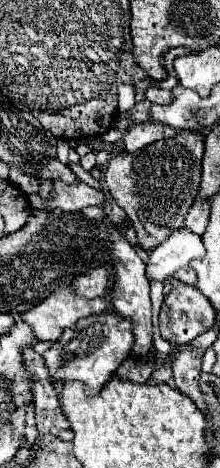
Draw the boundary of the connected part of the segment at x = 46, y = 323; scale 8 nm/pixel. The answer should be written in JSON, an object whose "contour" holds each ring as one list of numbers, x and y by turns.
{"contour":[[64,286,54,290,44,302,22,312,22,320,32,328,36,340,56,342,62,330,72,328,80,318,100,314,106,308,104,298,86,300,74,294,72,288]]}

